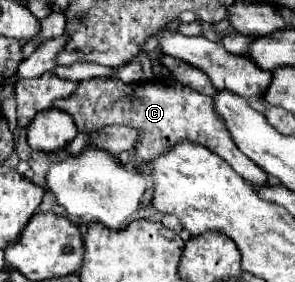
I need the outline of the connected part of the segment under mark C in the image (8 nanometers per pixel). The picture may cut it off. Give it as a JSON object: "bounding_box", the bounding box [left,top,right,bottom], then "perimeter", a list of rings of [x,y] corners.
{"bounding_box":[53,78,267,186],"perimeter":[[[91,78],[83,80],[77,86],[77,92],[69,96],[69,100],[57,100],[53,104],[57,110],[69,112],[79,128],[79,132],[85,130],[97,130],[103,126],[113,124],[129,124],[141,130],[141,140],[137,142],[137,158],[143,162],[151,162],[165,154],[173,144],[181,140],[189,140],[193,144],[201,144],[221,156],[239,176],[243,176],[247,182],[263,186],[267,182],[265,172],[257,168],[247,156],[241,156],[237,152],[237,146],[231,138],[231,134],[225,128],[225,122],[215,112],[215,102],[209,96],[203,96],[183,84],[169,84],[169,82],[153,82],[153,84],[121,84],[113,78]]]}

